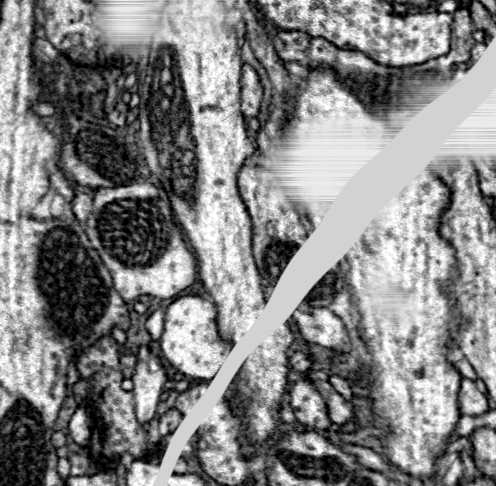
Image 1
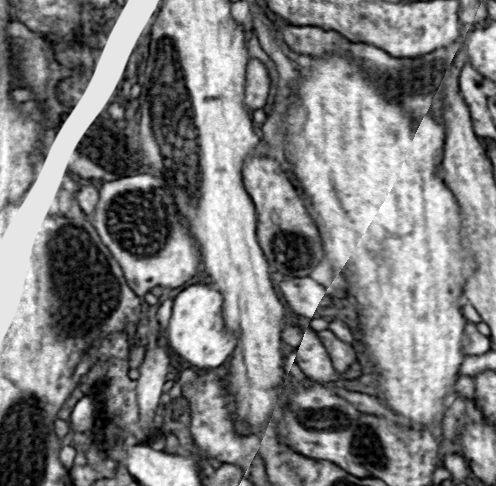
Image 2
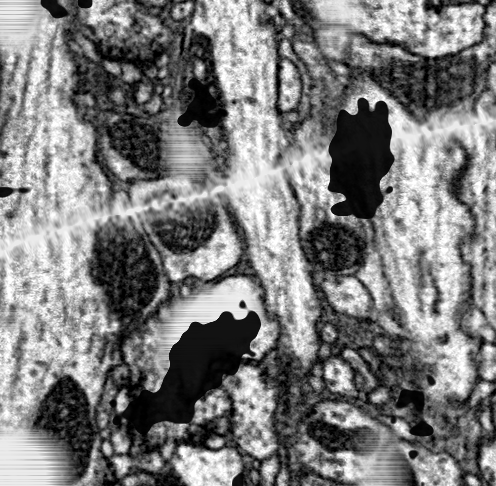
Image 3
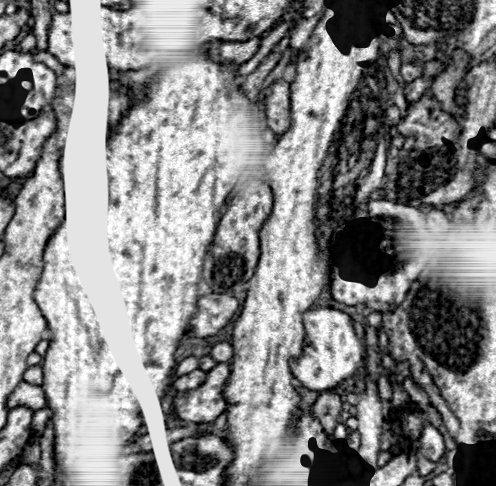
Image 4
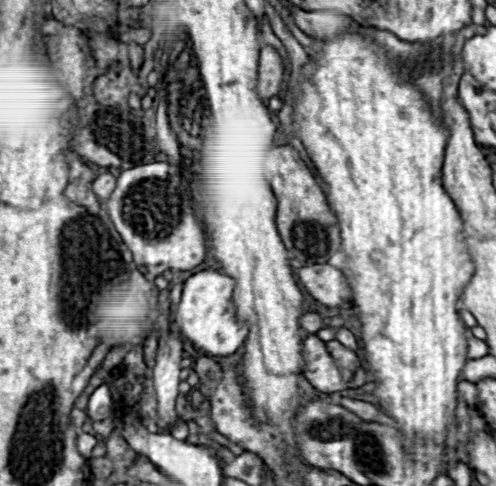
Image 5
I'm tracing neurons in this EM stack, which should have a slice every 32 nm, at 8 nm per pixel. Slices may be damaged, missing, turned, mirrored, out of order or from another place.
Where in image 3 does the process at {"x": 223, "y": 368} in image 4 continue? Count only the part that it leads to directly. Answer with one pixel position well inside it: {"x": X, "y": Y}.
{"x": 338, "y": 377}

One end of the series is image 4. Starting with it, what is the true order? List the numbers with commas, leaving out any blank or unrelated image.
4, 5, 2, 1, 3

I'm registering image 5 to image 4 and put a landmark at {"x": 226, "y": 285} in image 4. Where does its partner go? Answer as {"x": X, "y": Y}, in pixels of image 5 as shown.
{"x": 312, "y": 255}

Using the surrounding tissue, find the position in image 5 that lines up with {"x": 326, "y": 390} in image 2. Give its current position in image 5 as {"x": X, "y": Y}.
{"x": 331, "y": 399}

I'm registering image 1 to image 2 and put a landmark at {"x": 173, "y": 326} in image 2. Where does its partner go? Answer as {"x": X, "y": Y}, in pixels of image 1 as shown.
{"x": 165, "y": 337}

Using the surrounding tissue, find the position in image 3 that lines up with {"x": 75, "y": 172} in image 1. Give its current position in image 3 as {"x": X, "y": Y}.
{"x": 111, "y": 166}

